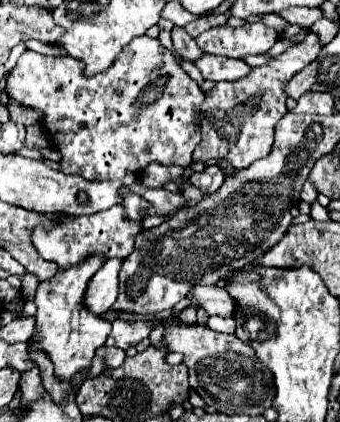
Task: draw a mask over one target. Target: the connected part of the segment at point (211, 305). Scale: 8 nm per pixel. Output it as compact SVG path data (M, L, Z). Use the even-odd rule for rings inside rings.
M193 286L189 290L191 306L203 308L209 316L231 316L235 310L235 300L221 286Z

